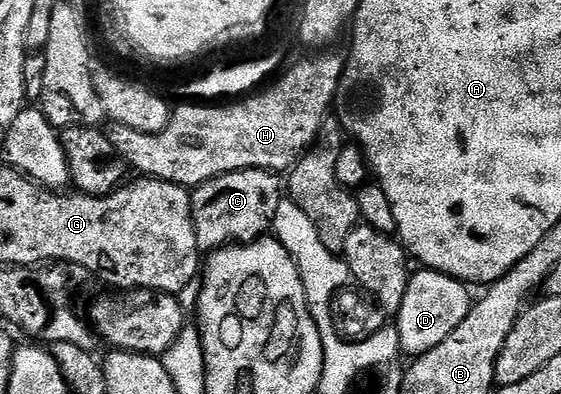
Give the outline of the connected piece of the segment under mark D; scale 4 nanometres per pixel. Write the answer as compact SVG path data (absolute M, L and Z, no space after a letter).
M421 268L420 273L413 272L408 279L405 295L402 296L400 310L394 318L394 327L400 336L400 347L409 358L422 356L430 347L438 347L462 319L472 310L474 297L471 297L469 286L454 277L438 273L435 269Z

